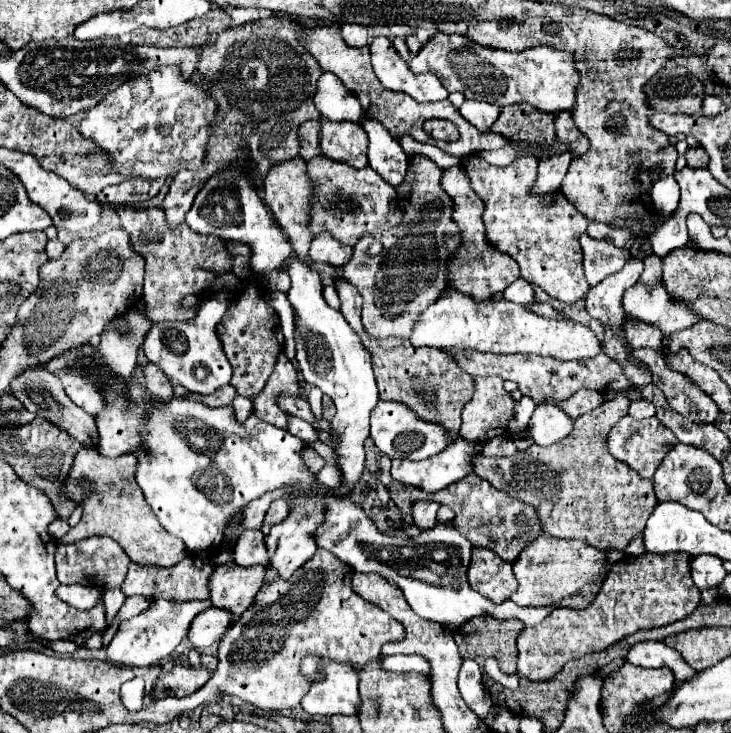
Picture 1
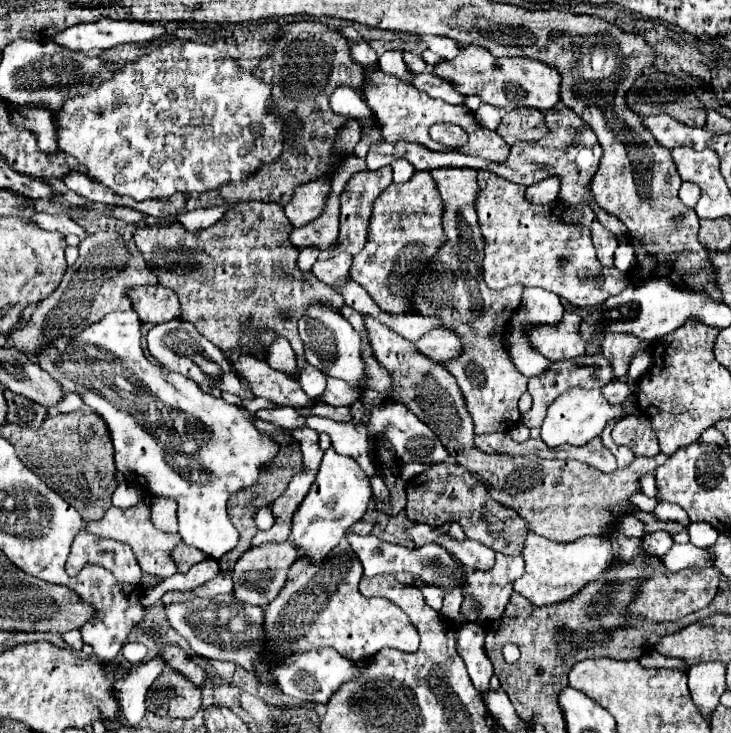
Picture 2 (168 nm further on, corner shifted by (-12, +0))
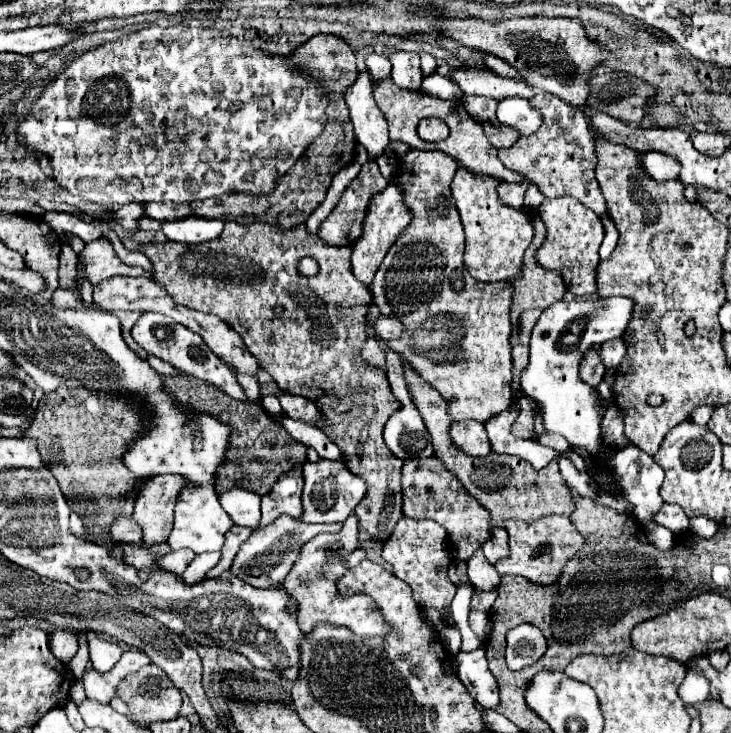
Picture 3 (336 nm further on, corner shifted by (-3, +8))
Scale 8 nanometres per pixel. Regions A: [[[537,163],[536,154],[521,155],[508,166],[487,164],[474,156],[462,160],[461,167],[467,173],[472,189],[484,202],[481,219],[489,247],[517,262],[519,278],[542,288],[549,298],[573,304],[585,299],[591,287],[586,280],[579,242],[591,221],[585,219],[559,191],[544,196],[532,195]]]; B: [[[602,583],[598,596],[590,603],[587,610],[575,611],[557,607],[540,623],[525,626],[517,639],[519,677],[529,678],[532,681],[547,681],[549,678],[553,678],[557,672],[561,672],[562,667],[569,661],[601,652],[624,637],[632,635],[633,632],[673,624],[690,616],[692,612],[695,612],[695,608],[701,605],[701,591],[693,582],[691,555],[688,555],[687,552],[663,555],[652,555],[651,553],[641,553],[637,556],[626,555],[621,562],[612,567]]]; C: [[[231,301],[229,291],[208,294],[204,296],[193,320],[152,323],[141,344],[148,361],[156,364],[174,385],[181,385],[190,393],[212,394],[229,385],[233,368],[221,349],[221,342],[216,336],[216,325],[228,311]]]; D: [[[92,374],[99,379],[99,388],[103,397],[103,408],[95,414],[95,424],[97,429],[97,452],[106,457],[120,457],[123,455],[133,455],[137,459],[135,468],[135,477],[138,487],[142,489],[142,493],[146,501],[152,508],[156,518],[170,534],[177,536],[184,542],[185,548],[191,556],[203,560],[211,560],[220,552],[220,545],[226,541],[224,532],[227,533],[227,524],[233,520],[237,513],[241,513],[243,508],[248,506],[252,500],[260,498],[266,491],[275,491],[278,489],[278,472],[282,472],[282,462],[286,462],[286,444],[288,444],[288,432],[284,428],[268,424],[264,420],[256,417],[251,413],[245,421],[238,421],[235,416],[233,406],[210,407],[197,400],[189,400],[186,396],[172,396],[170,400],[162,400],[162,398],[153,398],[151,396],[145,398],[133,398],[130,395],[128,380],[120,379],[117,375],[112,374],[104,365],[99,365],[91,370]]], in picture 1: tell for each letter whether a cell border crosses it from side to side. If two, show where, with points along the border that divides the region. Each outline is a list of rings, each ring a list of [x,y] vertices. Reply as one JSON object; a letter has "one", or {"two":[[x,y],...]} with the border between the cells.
{"A":"one","B":"one","C":"one","D":"one"}

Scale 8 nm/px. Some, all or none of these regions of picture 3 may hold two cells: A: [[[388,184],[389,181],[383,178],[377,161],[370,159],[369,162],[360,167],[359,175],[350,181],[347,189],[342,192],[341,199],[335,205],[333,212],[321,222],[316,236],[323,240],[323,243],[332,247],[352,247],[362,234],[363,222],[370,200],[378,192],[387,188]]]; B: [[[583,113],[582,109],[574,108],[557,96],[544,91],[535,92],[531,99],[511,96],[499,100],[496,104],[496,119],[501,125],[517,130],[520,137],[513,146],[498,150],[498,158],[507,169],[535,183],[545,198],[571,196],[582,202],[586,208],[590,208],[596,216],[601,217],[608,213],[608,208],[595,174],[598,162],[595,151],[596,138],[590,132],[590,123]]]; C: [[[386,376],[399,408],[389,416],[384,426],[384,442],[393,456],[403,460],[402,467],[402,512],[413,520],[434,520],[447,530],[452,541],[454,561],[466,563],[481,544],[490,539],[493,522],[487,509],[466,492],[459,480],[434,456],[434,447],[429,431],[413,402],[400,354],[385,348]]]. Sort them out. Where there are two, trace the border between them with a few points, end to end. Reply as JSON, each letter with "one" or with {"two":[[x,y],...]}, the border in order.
{"A":"one","B":{"two":[[530,99],[529,102],[541,116],[541,124],[534,133],[520,137]]},"C":{"two":[[433,455],[418,458],[403,460]]}}

